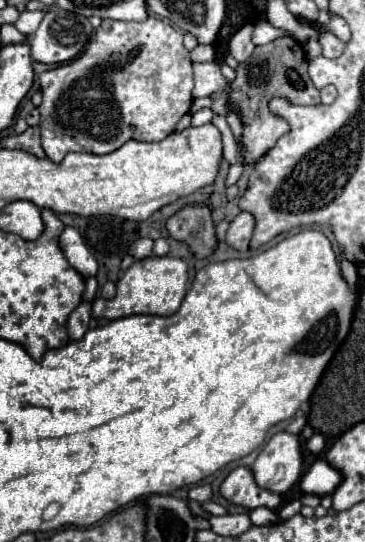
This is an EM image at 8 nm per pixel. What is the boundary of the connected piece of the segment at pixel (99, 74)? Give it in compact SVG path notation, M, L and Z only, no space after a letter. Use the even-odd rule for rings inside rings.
M155 16L143 22L103 20L81 56L63 66L45 70L39 82L43 90L43 102L39 106L41 122L49 122L49 142L45 140L43 144L41 138L41 146L45 154L49 150L47 158L55 164L63 162L67 148L91 148L91 152L97 150L105 154L107 148L119 148L131 138L159 142L175 130L193 102L193 62L189 50L183 46L183 32ZM57 124L65 128L65 134L57 134Z

